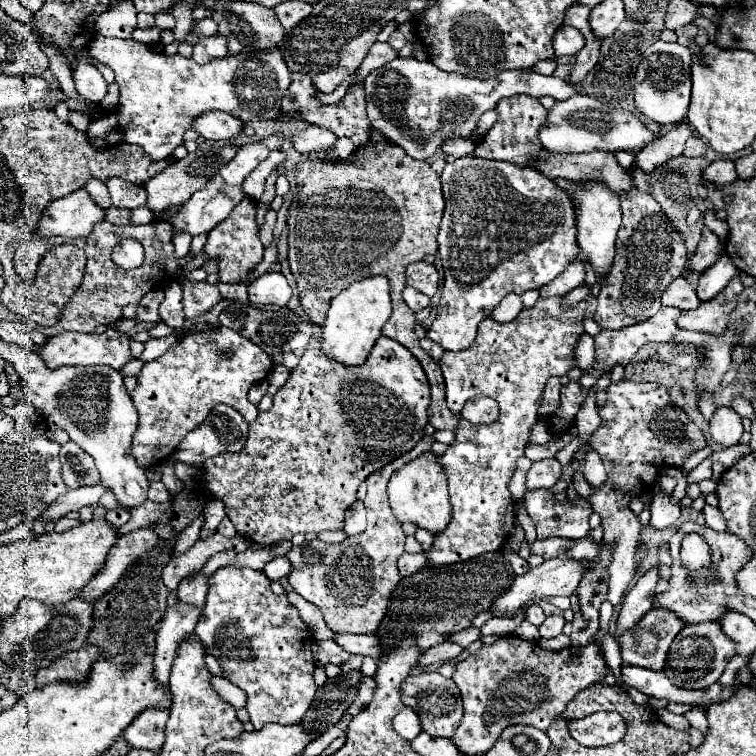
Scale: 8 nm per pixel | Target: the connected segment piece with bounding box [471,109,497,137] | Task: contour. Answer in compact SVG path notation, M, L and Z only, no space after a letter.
M491 109L491 111L487 111L481 119L479 119L479 125L475 127L475 133L471 135L471 137L481 137L481 135L485 135L491 127L493 127L493 123L495 123L495 117L497 117L497 113Z

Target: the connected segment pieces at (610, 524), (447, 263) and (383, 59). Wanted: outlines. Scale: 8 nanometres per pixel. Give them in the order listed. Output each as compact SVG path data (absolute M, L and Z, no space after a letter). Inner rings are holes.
M623 379L619 383L611 383L607 387L607 401L605 405L597 407L597 413L601 417L601 425L597 431L589 437L589 445L601 455L603 465L607 469L607 481L601 487L591 487L593 493L587 497L593 511L601 515L603 525L603 541L607 545L613 545L613 561L609 565L609 593L607 599L613 605L619 605L623 595L627 593L631 581L637 575L635 565L635 549L639 547L639 533L641 525L637 515L631 511L629 503L653 489L657 479L663 475L667 467L681 467L695 451L707 447L707 441L701 433L701 429L687 417L687 413L671 401L671 395L667 387L659 383L635 383L629 379ZM661 409L675 409L679 421L683 423L683 437L679 441L661 443L655 439L653 431L649 429L649 421L653 415Z
M463 157L445 165L441 183L445 213L437 241L445 281L437 317L427 331L427 337L439 343L445 351L463 351L475 341L477 325L493 313L509 291L521 295L527 289L547 285L575 259L575 255L581 253L581 249L577 245L577 221L571 199L553 179L545 177L537 169L517 167L503 161Z
M377 41L377 43L373 45L373 49L369 51L369 55L365 57L365 61L359 65L359 69L357 69L357 79L353 79L351 85L363 83L363 79L365 79L365 75L367 75L369 71L385 65L387 61L391 61L391 59L395 59L395 57L397 57L397 51L391 49L391 45Z

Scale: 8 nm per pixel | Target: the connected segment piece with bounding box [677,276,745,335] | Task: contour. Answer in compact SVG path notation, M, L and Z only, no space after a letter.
M739 276L733 277L729 281L729 285L723 289L723 293L719 293L719 297L711 299L711 301L703 301L699 305L699 309L695 311L685 311L679 319L677 325L681 329L689 329L689 331L705 331L705 333L723 333L727 319L731 315L731 311L735 311L739 293L743 293L743 283Z

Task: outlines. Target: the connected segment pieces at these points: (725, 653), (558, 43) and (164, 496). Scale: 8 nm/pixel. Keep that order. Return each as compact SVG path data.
M709 621L709 623L687 625L679 631L679 635L671 643L663 673L667 673L669 681L673 685L679 685L681 689L707 689L709 685L719 681L733 655L735 655L735 645L723 633L719 623Z
M563 25L553 37L553 49L559 57L561 55L577 55L583 49L583 45L585 45L583 35L577 29L567 27L567 25Z
M161 481L149 483L149 499L151 501L157 501L157 503L169 499L169 493L167 493L167 489L165 489L165 485Z

